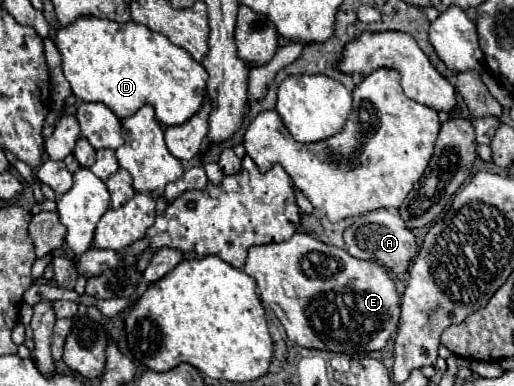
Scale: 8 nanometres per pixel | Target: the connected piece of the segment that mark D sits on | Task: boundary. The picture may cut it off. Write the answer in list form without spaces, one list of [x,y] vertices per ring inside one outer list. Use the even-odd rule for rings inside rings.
[[[79,16],[75,22],[63,26],[55,34],[55,44],[61,54],[63,74],[71,84],[71,90],[83,102],[101,102],[111,108],[117,118],[129,118],[143,104],[151,104],[155,108],[155,118],[165,126],[179,126],[187,122],[193,114],[199,112],[205,96],[207,72],[201,64],[197,64],[183,48],[171,44],[163,34],[149,30],[137,22],[119,24],[115,20],[95,18],[95,16]]]

